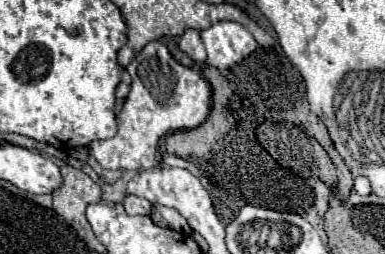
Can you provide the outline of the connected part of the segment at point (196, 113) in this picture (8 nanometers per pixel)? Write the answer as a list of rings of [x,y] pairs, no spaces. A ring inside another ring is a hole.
[[[160,41],[148,43],[126,71],[132,77],[132,85],[116,117],[118,133],[108,141],[92,141],[90,155],[94,155],[104,169],[154,169],[160,163],[156,159],[160,137],[168,131],[194,129],[204,123],[210,113],[210,85],[196,71],[174,61]]]

